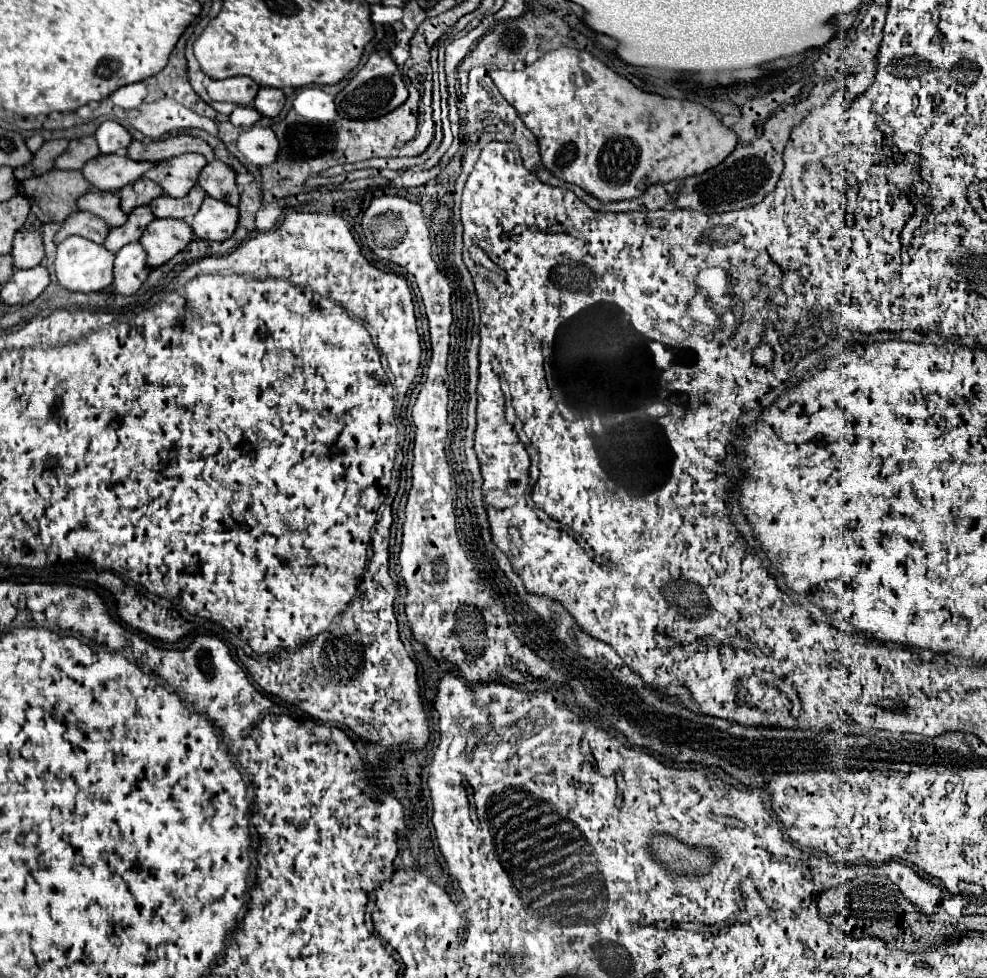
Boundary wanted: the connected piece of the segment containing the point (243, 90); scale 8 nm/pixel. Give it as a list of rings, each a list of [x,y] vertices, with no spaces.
[[[233,76],[225,80],[211,80],[207,92],[213,100],[247,106],[255,100],[259,92],[259,84],[255,84],[249,76]]]

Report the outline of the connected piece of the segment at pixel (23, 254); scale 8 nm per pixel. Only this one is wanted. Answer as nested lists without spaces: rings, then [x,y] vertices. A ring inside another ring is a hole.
[[[19,230],[11,254],[15,258],[15,268],[33,268],[41,264],[45,256],[43,234],[39,230]]]

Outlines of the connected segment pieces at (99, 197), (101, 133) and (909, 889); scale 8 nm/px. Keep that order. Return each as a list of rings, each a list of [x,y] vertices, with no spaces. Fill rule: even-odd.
[[[91,190],[79,198],[77,206],[79,210],[95,212],[95,216],[103,218],[109,226],[123,226],[127,222],[127,214],[119,208],[119,196],[113,192]]]
[[[107,120],[103,122],[97,132],[95,132],[95,138],[97,138],[97,144],[99,144],[99,150],[103,154],[115,154],[115,152],[123,152],[127,150],[127,146],[131,144],[131,134],[119,124],[119,122],[113,122],[113,120]]]
[[[891,861],[879,864],[877,872],[886,875],[893,884],[897,884],[899,890],[903,892],[903,896],[907,896],[907,900],[915,902],[915,908],[919,908],[919,912],[933,914],[937,910],[939,898],[941,898],[941,888],[919,878],[912,868],[898,861]]]

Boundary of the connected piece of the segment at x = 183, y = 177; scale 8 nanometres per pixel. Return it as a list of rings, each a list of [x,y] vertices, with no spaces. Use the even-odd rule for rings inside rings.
[[[183,154],[159,162],[145,176],[163,186],[167,196],[181,198],[187,196],[187,192],[197,184],[199,172],[205,168],[205,164],[207,160],[201,154]]]

